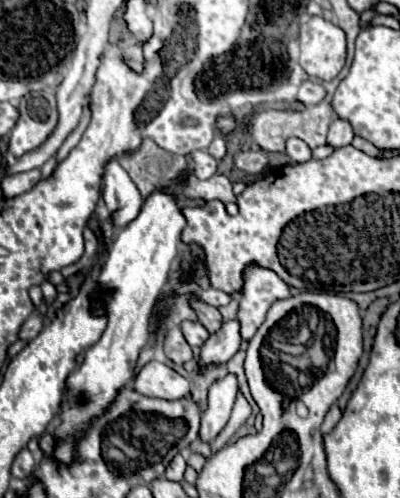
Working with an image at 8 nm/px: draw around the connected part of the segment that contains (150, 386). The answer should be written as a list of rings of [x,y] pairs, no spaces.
[[[149,362],[143,366],[133,388],[143,396],[163,400],[181,400],[191,394],[189,380],[161,362]]]

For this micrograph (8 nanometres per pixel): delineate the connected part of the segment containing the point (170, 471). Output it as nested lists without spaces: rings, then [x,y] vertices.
[[[177,454],[171,462],[169,462],[169,466],[167,466],[167,472],[165,472],[165,478],[169,478],[169,480],[175,480],[175,482],[181,482],[183,480],[183,472],[185,472],[185,458],[181,456],[181,454]]]

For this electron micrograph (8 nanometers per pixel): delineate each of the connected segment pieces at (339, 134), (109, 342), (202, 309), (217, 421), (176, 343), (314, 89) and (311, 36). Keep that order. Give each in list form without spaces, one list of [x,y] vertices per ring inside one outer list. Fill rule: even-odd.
[[[335,118],[329,126],[329,136],[327,136],[327,144],[333,148],[343,148],[349,146],[353,142],[353,128],[349,122]]]
[[[157,188],[143,200],[137,218],[119,230],[115,242],[107,250],[105,264],[97,278],[103,290],[113,290],[111,300],[97,308],[99,314],[107,314],[107,328],[99,342],[87,348],[85,362],[67,380],[67,400],[61,408],[59,426],[53,430],[55,438],[59,438],[55,446],[57,460],[65,464],[73,460],[75,442],[87,430],[91,418],[97,418],[101,412],[105,412],[115,400],[119,388],[129,384],[139,350],[149,336],[149,318],[153,306],[177,257],[185,224],[187,220],[177,204],[177,194],[173,194],[169,188]]]
[[[191,300],[191,306],[197,310],[199,322],[201,322],[211,334],[215,334],[215,332],[221,328],[223,316],[221,316],[221,312],[219,312],[217,308],[213,308],[213,306],[209,306],[209,304],[201,302],[201,300]]]
[[[227,374],[209,386],[207,410],[201,416],[201,438],[213,440],[227,424],[237,394],[237,376]]]
[[[171,328],[165,338],[165,354],[175,362],[175,364],[185,364],[187,360],[193,358],[191,346],[183,338],[179,328]]]
[[[305,80],[297,92],[297,100],[303,102],[305,106],[313,106],[313,104],[319,104],[325,96],[325,90],[319,82],[313,82],[313,80]]]
[[[321,16],[301,24],[299,48],[299,62],[311,78],[333,80],[345,64],[345,32]]]

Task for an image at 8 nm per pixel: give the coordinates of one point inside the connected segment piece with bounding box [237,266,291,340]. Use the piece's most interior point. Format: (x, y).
(262, 287)

